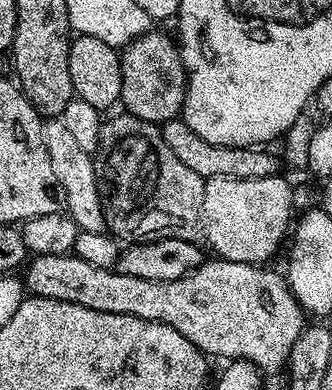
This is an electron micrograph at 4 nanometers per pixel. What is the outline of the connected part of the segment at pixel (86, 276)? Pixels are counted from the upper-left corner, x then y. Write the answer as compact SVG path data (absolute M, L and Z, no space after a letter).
M75 254L33 255L27 261L28 273L23 273L22 279L25 289L34 296L69 300L92 310L130 314L159 324L169 324L171 328L178 330L178 334L182 334L182 338L190 338L190 342L194 342L194 346L198 346L209 358L225 356L225 361L228 362L248 361L264 374L276 372L280 367L284 368L292 353L294 342L298 342L298 334L306 326L305 313L289 288L287 279L281 273L279 276L276 272L267 272L269 269L264 266L211 259L205 259L195 270L187 272L182 278L151 280L134 278L112 268L92 265Z

